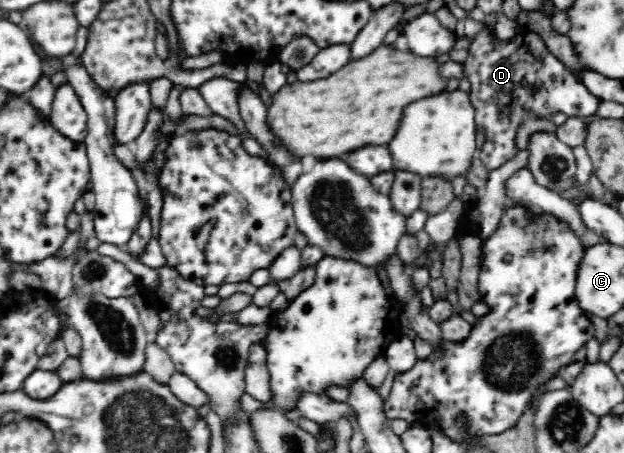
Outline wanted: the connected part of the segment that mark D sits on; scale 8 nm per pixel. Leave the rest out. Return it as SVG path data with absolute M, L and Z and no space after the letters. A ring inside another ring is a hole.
M491 26L481 30L473 36L467 61L463 63L466 77L471 83L470 101L475 112L476 129L485 130L485 143L481 146L479 158L487 170L497 170L505 162L517 156L517 130L521 130L525 121L545 121L551 122L551 114L563 112L568 118L581 117L583 119L597 115L598 108L602 101L593 96L587 86L571 74L569 68L561 63L557 56L549 53L545 41L539 34L534 40L530 37L530 32L525 28L518 28L519 32L509 40L503 42L498 40Z

